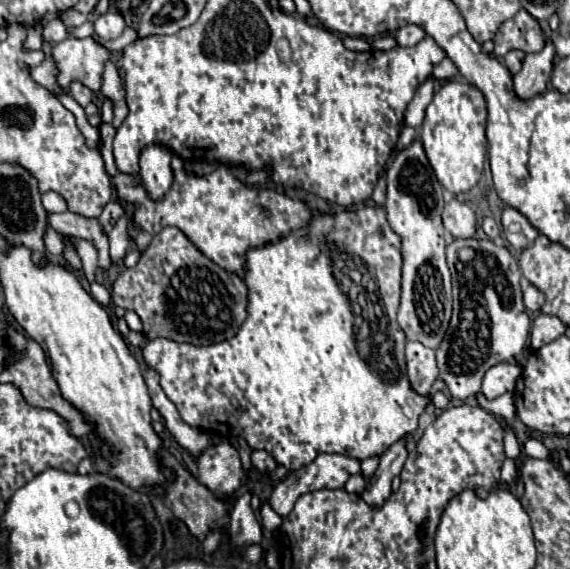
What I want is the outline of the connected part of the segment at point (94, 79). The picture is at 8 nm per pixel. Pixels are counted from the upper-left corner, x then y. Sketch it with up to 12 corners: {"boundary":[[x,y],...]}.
{"boundary":[[92,36],[54,44],[58,82],[102,86],[106,50]]}

